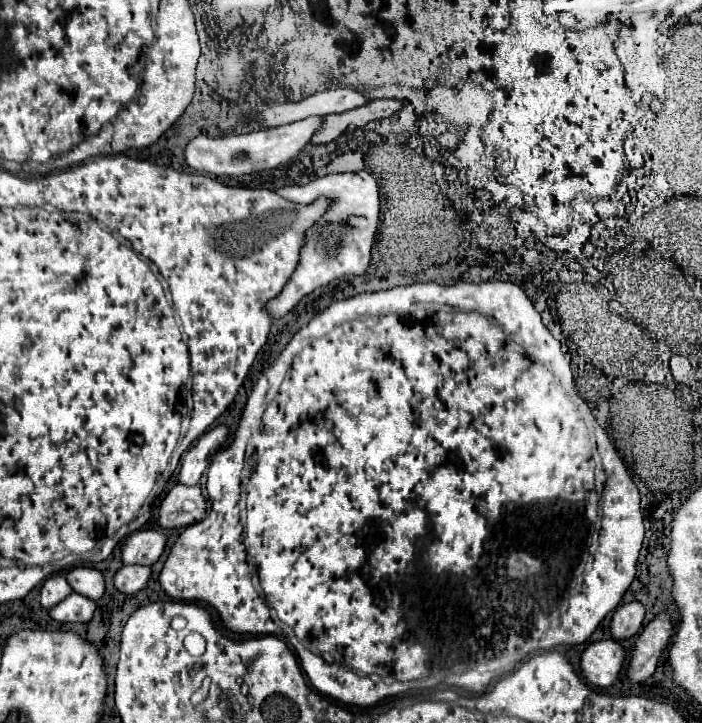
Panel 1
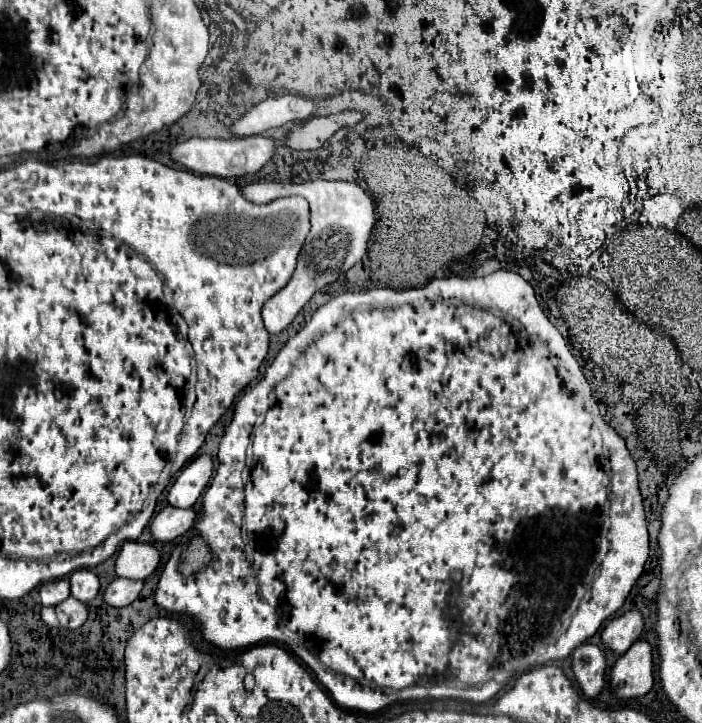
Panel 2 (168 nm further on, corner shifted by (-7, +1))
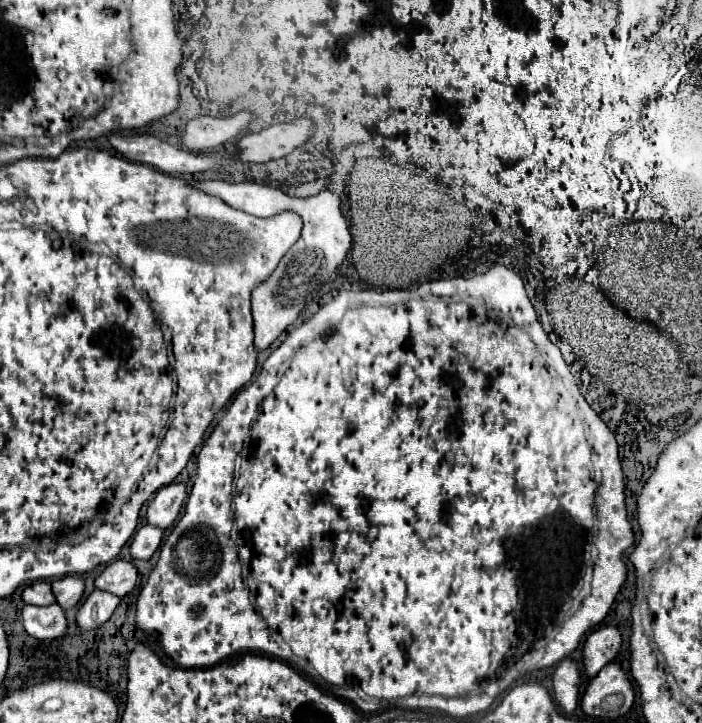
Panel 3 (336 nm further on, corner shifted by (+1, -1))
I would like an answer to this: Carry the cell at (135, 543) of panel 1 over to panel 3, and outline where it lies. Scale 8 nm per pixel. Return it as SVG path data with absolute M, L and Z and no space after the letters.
M114 560L102 570L94 584L98 590L106 590L122 598L136 586L136 578L138 568L132 564L132 560Z

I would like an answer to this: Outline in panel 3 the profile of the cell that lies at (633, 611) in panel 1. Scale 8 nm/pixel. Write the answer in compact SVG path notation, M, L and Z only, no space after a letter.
M602 626L586 638L584 668L588 678L596 676L608 662L616 658L620 644L622 644L622 634L616 626Z

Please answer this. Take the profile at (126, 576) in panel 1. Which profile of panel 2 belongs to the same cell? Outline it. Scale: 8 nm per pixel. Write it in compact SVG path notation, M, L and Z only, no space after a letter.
M114 578L108 584L108 588L104 590L104 602L112 608L124 608L138 598L142 586L144 586L144 582L140 582L140 580Z

